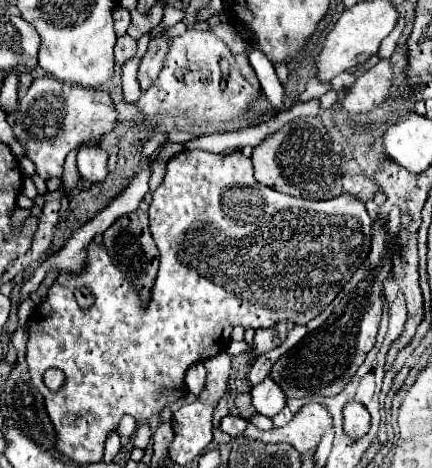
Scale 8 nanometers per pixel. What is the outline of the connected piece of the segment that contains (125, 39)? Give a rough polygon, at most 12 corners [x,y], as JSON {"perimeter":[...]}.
{"perimeter":[[123,35],[115,43],[115,63],[123,65],[137,51],[137,41]]}

